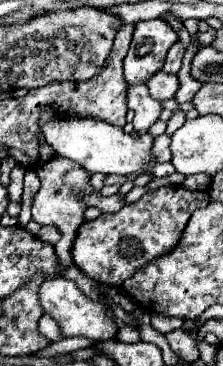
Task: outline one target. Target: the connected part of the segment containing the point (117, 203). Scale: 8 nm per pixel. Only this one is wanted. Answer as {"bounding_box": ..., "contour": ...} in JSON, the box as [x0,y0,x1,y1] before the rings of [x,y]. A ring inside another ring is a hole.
{"bounding_box":[32,158,124,266],"contour":[[[68,158],[50,160],[36,174],[40,176],[42,186],[40,186],[40,190],[34,198],[34,204],[32,204],[32,220],[42,224],[42,226],[44,224],[58,226],[62,238],[54,246],[56,254],[60,256],[62,266],[72,266],[72,252],[70,250],[72,250],[72,242],[74,242],[74,232],[84,222],[84,210],[88,206],[96,206],[96,208],[102,208],[102,212],[116,212],[124,206],[124,198],[120,194],[100,196],[98,192],[92,192],[90,184],[88,184],[88,178],[86,178],[88,172]]]}

